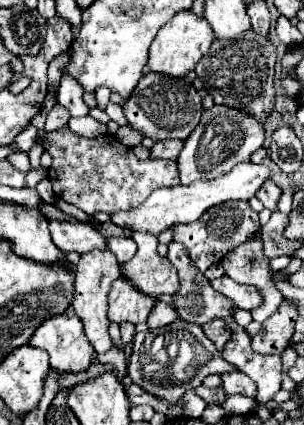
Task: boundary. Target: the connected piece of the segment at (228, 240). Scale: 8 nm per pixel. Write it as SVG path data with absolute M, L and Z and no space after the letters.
M239 200L239 202L223 202L217 206L211 206L199 220L189 224L175 224L171 230L173 230L173 242L183 244L185 252L195 262L195 266L205 272L211 264L221 262L221 258L229 254L233 246L243 244L257 228L259 228L257 212L251 210L249 202Z

